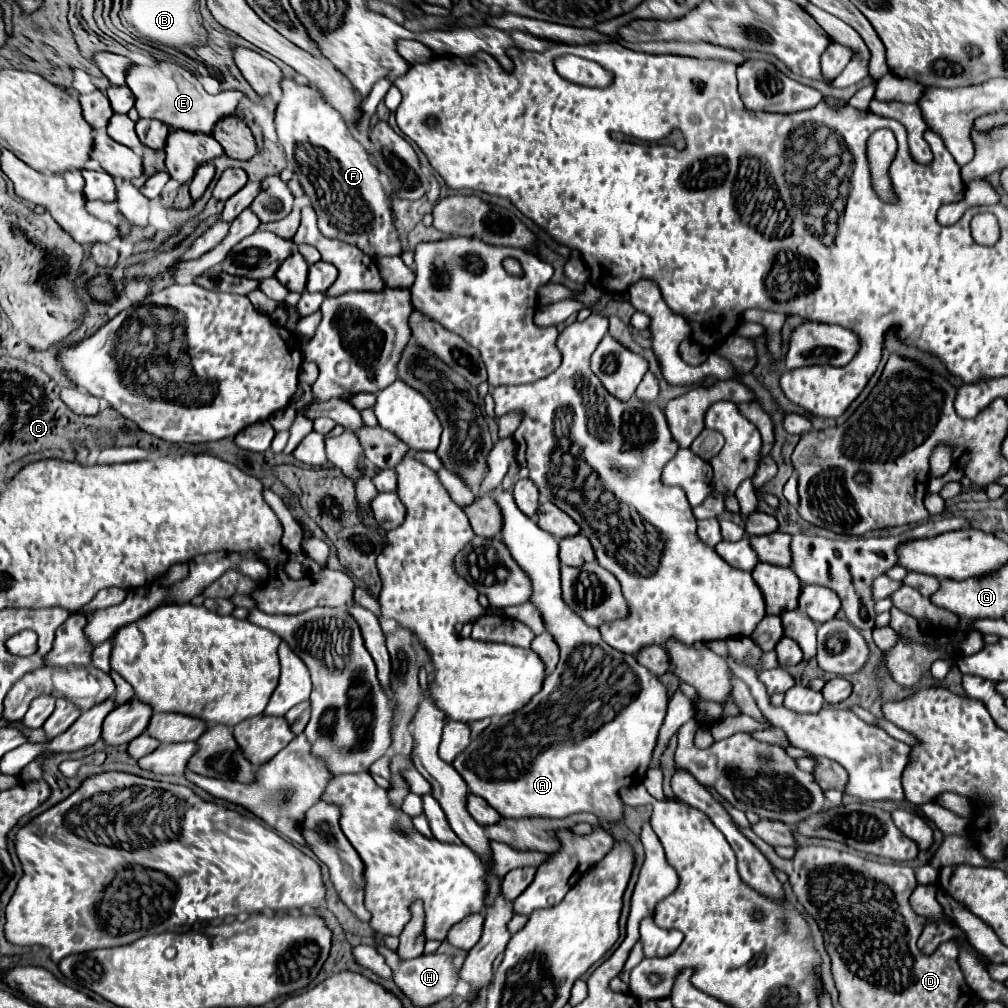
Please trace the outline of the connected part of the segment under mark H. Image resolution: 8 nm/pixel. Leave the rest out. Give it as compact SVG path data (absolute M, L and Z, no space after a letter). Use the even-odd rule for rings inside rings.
M375 933L377 941L377 950L386 958L386 964L392 968L392 978L396 982L396 986L418 1006L430 1006L438 1000L448 998L456 984L458 984L458 968L454 966L454 958L448 954L426 954L426 956L418 956L412 960L400 960L396 952L388 950L382 937Z

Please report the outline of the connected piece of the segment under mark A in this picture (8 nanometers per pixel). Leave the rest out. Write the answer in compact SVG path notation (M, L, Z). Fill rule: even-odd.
M512 490L498 492L494 500L502 512L500 540L508 544L508 550L512 552L516 564L520 564L520 568L524 568L524 572L528 572L528 578L532 580L532 604L542 614L548 634L556 640L560 648L560 662L556 670L544 680L542 690L524 708L498 720L492 718L492 724L480 736L476 736L464 752L454 758L452 766L464 778L464 782L468 782L468 788L476 796L482 796L504 818L566 818L578 812L590 812L608 822L614 822L622 816L618 790L622 786L640 784L644 780L646 768L650 766L658 732L666 718L669 700L667 689L656 676L648 672L648 668L640 666L634 656L610 648L600 638L598 630L592 630L580 616L572 612L572 608L568 608L568 604L564 604L560 592L560 560L556 538L540 530L536 520L520 512L512 498Z

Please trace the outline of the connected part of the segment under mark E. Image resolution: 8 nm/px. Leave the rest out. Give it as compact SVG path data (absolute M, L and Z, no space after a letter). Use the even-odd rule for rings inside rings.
M160 62L156 66L132 66L126 76L126 84L136 96L136 110L140 118L156 118L172 130L208 132L208 136L212 134L216 120L238 114L238 104L244 98L240 90L226 90L218 96L210 96L196 76L170 62Z

